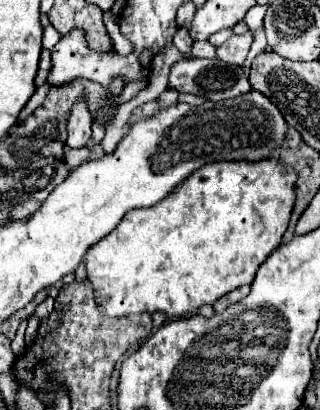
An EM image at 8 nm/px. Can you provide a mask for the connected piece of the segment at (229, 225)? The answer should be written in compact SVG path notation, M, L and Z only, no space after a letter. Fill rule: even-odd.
M264 160L260 164L208 164L208 168L200 168L200 172L194 172L188 178L188 184L184 184L184 188L176 188L176 192L172 192L172 196L168 196L168 200L162 200L160 204L156 204L156 208L131 210L104 240L100 240L100 244L94 244L85 255L86 272L88 272L88 280L92 282L92 288L94 288L98 308L102 310L102 314L112 316L112 318L144 314L144 312L146 314L162 312L166 316L180 318L190 312L196 314L198 308L204 304L212 306L216 300L220 300L222 296L226 296L228 292L232 292L244 284L252 284L256 270L280 246L282 234L288 228L290 212L294 206L294 184L296 184L296 172L284 168L278 160Z

